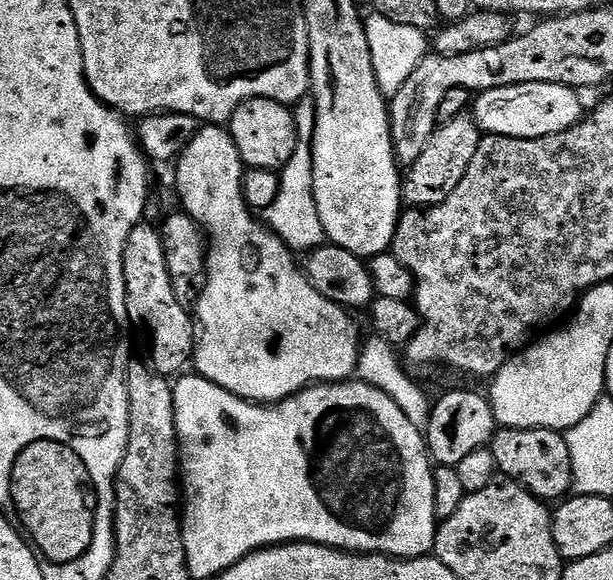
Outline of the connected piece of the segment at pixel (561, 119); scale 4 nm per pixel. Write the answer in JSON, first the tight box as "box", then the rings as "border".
{"box":[471,83,583,141],"border":[[[519,83],[486,89],[476,94],[471,116],[482,134],[490,137],[514,137],[520,141],[539,139],[567,131],[583,116],[582,94],[568,85],[555,83]]]}

